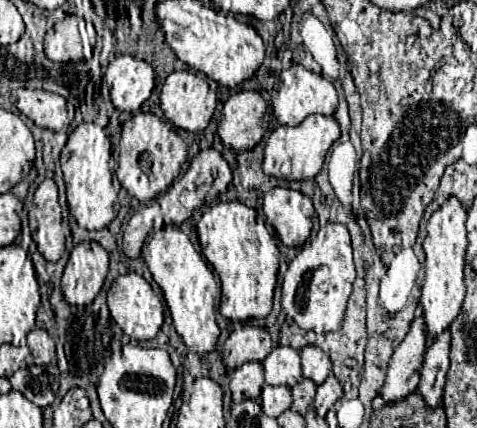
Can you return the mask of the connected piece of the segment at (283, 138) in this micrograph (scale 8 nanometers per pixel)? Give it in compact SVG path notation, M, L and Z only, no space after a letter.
M310 114L298 126L278 126L270 134L268 144L266 144L264 172L268 176L280 178L280 180L288 180L288 182L314 178L320 172L330 146L338 138L340 138L338 122L332 116L324 116L324 114Z

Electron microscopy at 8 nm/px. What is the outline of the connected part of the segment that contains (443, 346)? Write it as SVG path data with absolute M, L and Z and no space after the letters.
M450 332L438 336L438 340L428 344L426 348L426 358L420 370L420 384L416 392L424 398L430 410L442 406L442 388L448 372L448 352L450 352Z

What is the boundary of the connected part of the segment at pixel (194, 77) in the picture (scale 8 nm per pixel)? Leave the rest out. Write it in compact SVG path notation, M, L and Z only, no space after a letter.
M172 72L164 86L162 86L162 94L160 94L160 108L164 112L164 116L176 126L176 128L184 128L188 132L202 132L216 108L216 92L208 86L206 78L198 72Z

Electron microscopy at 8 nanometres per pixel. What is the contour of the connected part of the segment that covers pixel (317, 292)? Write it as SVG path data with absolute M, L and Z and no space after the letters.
M326 224L310 238L300 254L288 264L282 282L282 308L304 330L332 332L338 330L344 318L352 282L356 278L348 228L344 224Z

